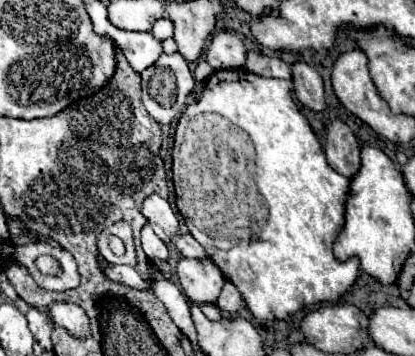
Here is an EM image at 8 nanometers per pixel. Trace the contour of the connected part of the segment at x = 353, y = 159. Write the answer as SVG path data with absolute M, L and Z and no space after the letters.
M331 121L327 129L327 143L325 143L327 163L341 175L353 177L361 167L361 147L353 135L353 131L341 121Z

